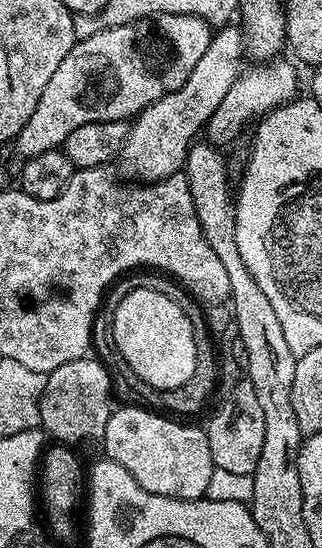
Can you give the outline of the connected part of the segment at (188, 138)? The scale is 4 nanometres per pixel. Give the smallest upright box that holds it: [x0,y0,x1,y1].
[121,26,245,182]

